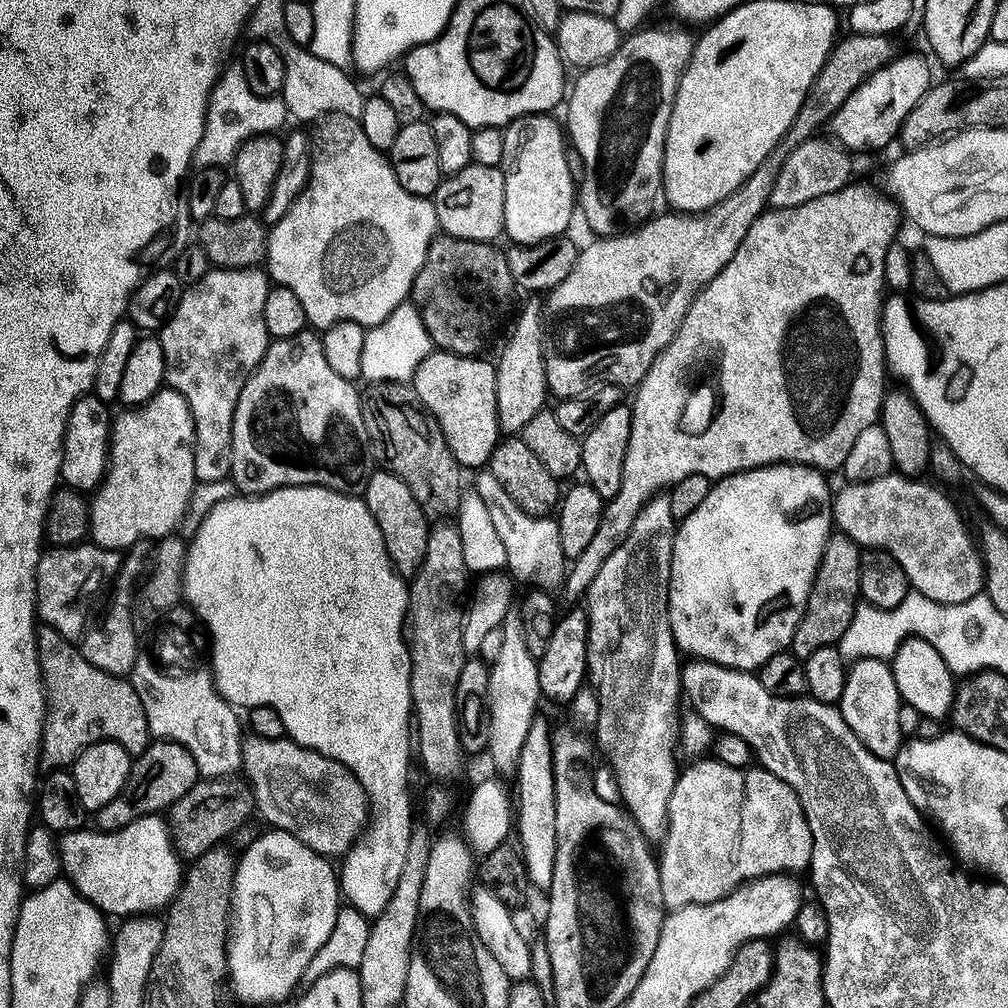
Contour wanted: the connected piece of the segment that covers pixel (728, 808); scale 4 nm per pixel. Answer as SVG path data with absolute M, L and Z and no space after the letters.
M670 794L668 803L668 827L658 848L658 863L660 866L660 885L664 907L668 910L685 908L691 904L709 904L720 900L728 893L746 884L750 880L757 880L759 876L775 876L777 874L797 874L812 863L812 835L810 826L804 817L804 808L797 796L676 796Z

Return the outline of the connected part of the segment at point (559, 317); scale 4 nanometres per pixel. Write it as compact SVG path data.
M848 34L845 40L844 37L837 39L818 78L810 86L802 102L802 110L798 110L790 130L786 130L774 150L766 154L747 182L722 203L695 214L656 216L633 232L621 231L603 238L592 238L588 245L580 248L578 267L570 270L566 279L547 293L545 300L548 301L542 304L542 324L546 329L544 369L548 391L553 397L580 396L601 384L639 384L646 370L650 370L656 355L671 342L682 326L696 295L723 270L730 258L734 258L738 246L742 246L742 238L746 238L746 230L750 230L750 226L754 226L757 218L769 207L768 198L774 188L774 178L778 178L778 170L782 170L782 162L786 162L786 158L798 146L802 146L802 142L813 139L819 133L816 131L831 121L842 102L846 102L846 98L850 98L850 94L854 94L854 90L858 90L858 86L862 86L870 74L896 59L898 49L892 45L892 41L891 35L882 34Z

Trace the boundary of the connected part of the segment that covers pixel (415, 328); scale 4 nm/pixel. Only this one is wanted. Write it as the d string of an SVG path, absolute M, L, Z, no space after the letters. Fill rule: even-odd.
M411 302L399 304L381 324L373 324L365 331L360 375L368 382L411 381L418 366L433 350L434 345L419 308Z

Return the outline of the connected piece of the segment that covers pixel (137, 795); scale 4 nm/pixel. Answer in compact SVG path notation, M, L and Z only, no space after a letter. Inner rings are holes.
M157 739L149 743L143 754L135 757L132 773L128 776L128 784L122 795L114 797L101 812L95 813L95 827L101 832L113 832L126 826L137 816L163 813L174 802L178 802L178 798L186 794L186 790L194 787L199 779L201 775L198 766L184 747L172 740Z

